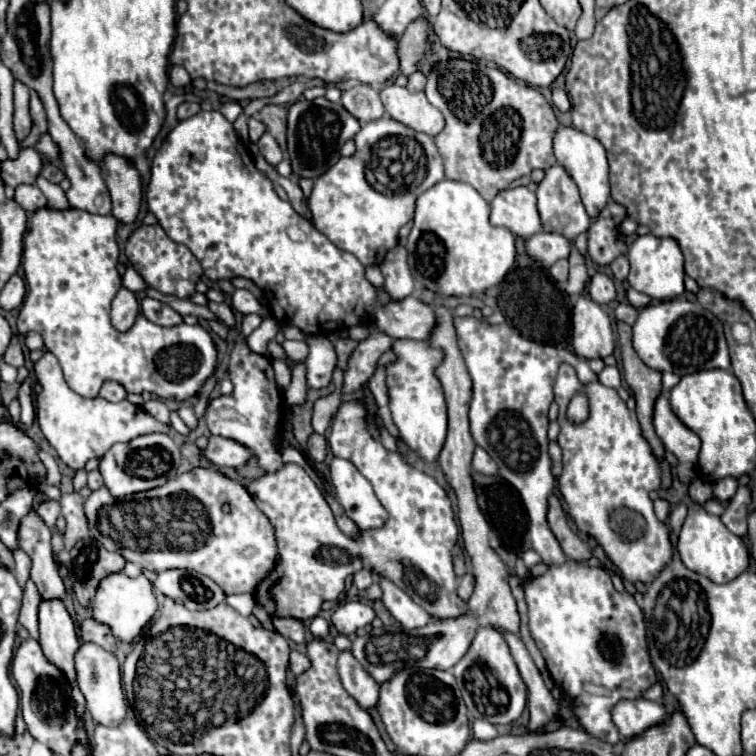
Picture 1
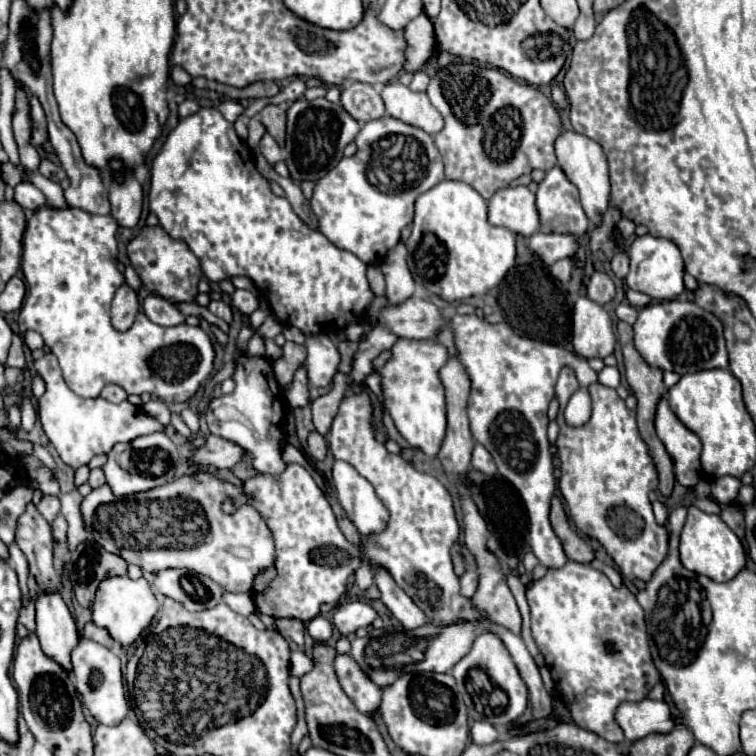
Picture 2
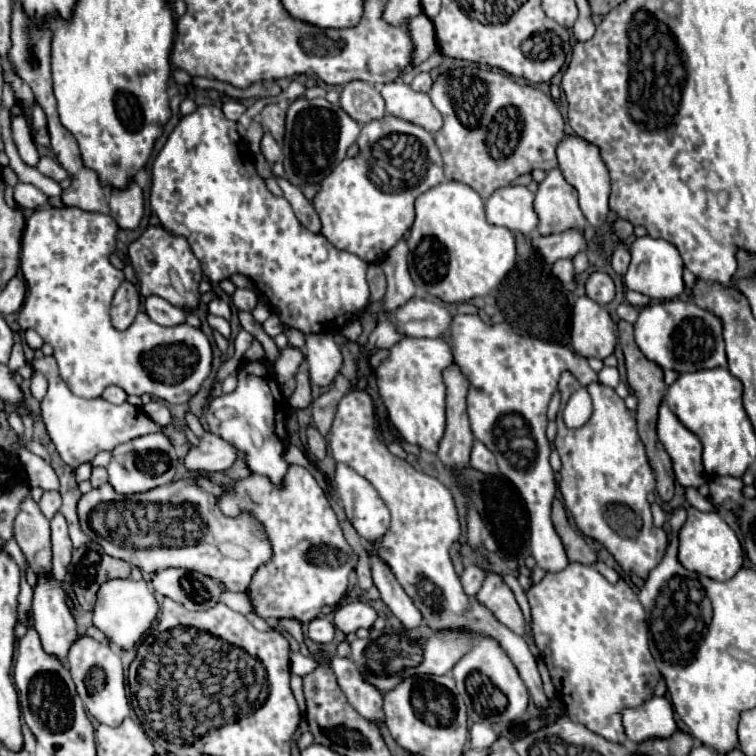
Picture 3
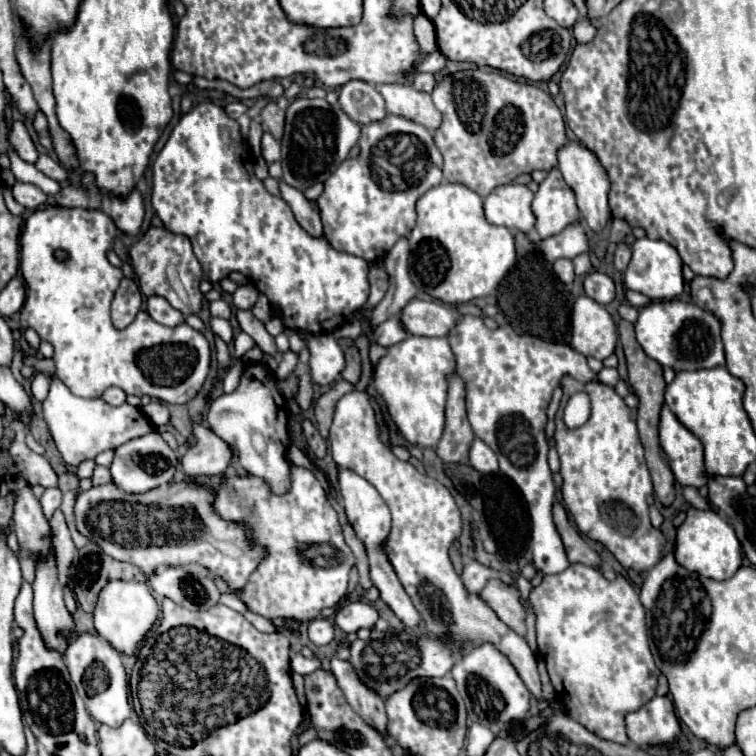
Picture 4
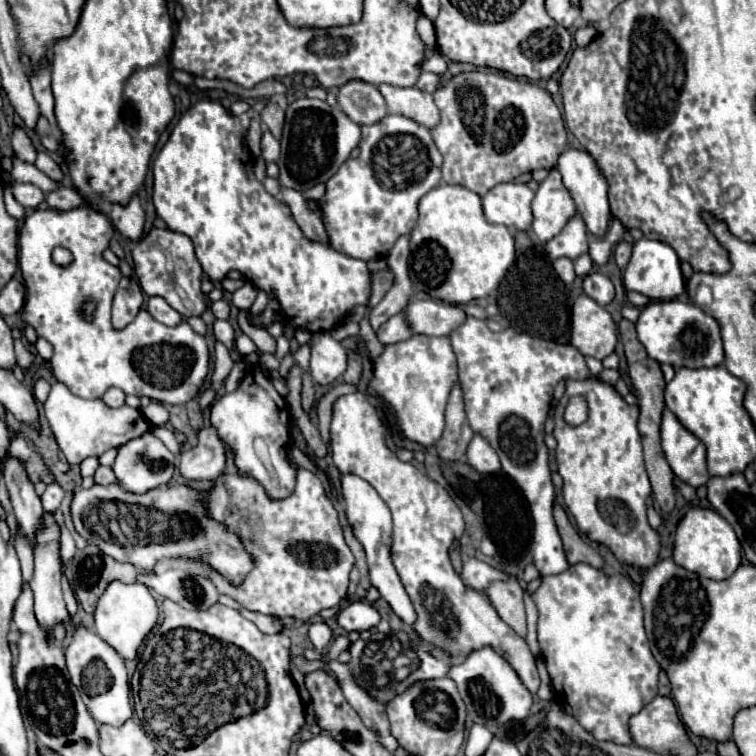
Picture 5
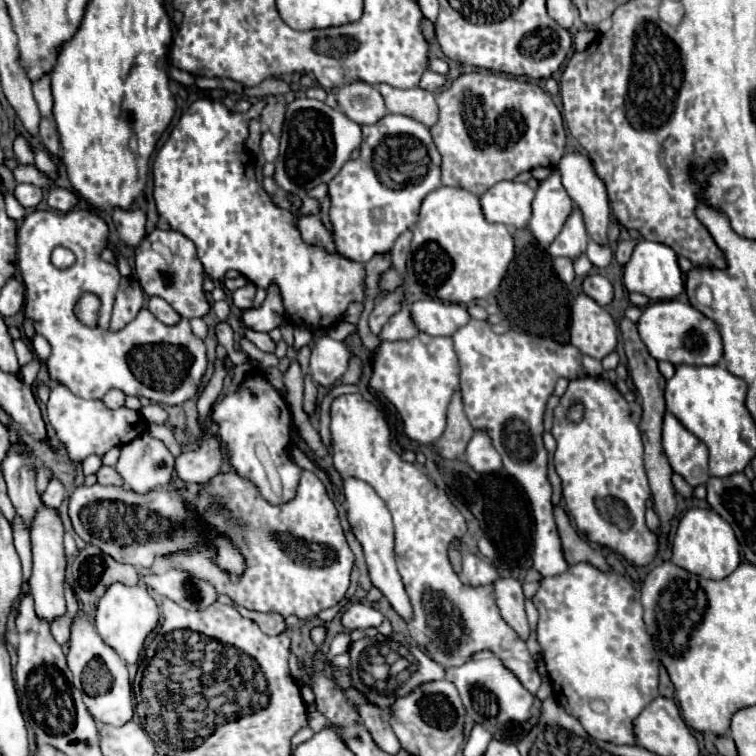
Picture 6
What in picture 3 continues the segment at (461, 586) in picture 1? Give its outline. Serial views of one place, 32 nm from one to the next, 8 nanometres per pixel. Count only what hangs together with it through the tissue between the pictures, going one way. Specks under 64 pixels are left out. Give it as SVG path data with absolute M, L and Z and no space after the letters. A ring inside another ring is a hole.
M466 566L464 568L464 574L460 576L460 582L462 582L462 588L468 596L474 596L480 586L482 586L482 580L484 580L484 572L480 566Z

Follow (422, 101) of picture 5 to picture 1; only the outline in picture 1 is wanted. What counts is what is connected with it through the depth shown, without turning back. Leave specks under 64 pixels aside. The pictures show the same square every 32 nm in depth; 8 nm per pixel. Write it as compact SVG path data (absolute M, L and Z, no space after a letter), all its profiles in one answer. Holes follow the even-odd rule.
M388 84L380 90L380 98L386 114L400 124L416 132L424 132L432 138L444 130L442 112L436 110L422 92L408 92L406 88Z

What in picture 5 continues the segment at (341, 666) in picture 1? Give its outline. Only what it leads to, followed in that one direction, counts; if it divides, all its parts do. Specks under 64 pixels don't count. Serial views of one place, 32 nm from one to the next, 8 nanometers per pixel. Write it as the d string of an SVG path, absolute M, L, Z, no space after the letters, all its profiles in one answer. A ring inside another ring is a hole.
M330 660L330 670L336 676L336 680L338 680L338 684L340 684L340 688L344 692L346 700L348 700L348 704L358 712L362 722L378 734L378 738L384 744L384 748L394 752L398 748L398 742L390 734L390 726L388 726L384 704L378 702L362 686L356 684L348 664L338 662L338 660Z

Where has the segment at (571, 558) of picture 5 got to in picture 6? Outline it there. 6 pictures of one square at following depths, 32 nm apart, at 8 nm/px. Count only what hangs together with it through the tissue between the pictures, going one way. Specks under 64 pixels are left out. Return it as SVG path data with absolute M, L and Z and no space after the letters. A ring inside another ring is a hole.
M554 506L554 518L556 518L556 526L558 526L558 534L562 538L562 550L564 550L564 558L566 562L578 564L578 562L588 562L592 566L596 566L598 570L608 570L608 564L604 560L604 556L600 556L600 552L596 552L594 548L590 548L590 544L586 544L578 532L572 528L568 514L560 508Z

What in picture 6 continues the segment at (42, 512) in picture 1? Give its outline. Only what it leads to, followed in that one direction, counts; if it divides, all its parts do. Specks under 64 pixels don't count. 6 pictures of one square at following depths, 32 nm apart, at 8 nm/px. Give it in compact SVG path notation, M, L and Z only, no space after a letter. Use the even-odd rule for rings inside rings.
M52 478L50 484L48 484L48 488L46 488L46 492L42 494L42 502L44 502L46 508L54 508L54 510L58 510L60 504L62 504L62 500L64 500L64 496L66 496L64 486L62 486L56 478Z

